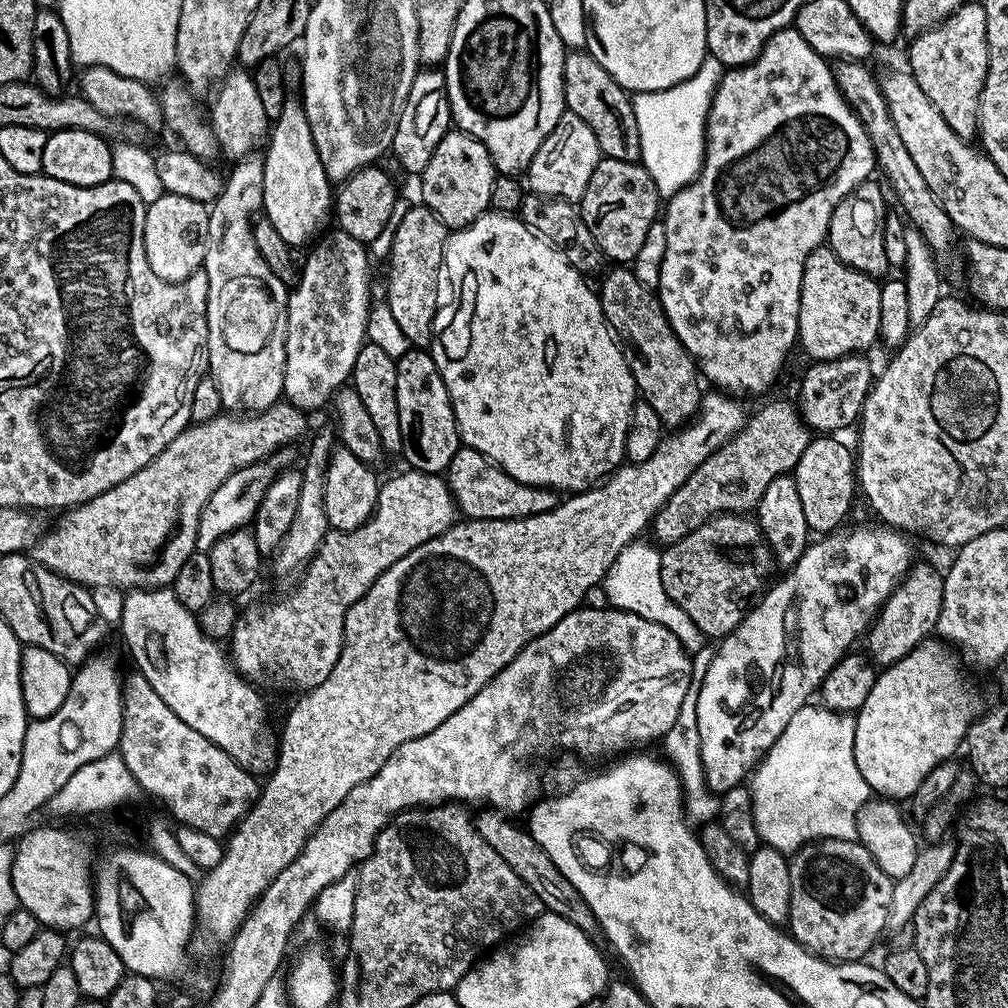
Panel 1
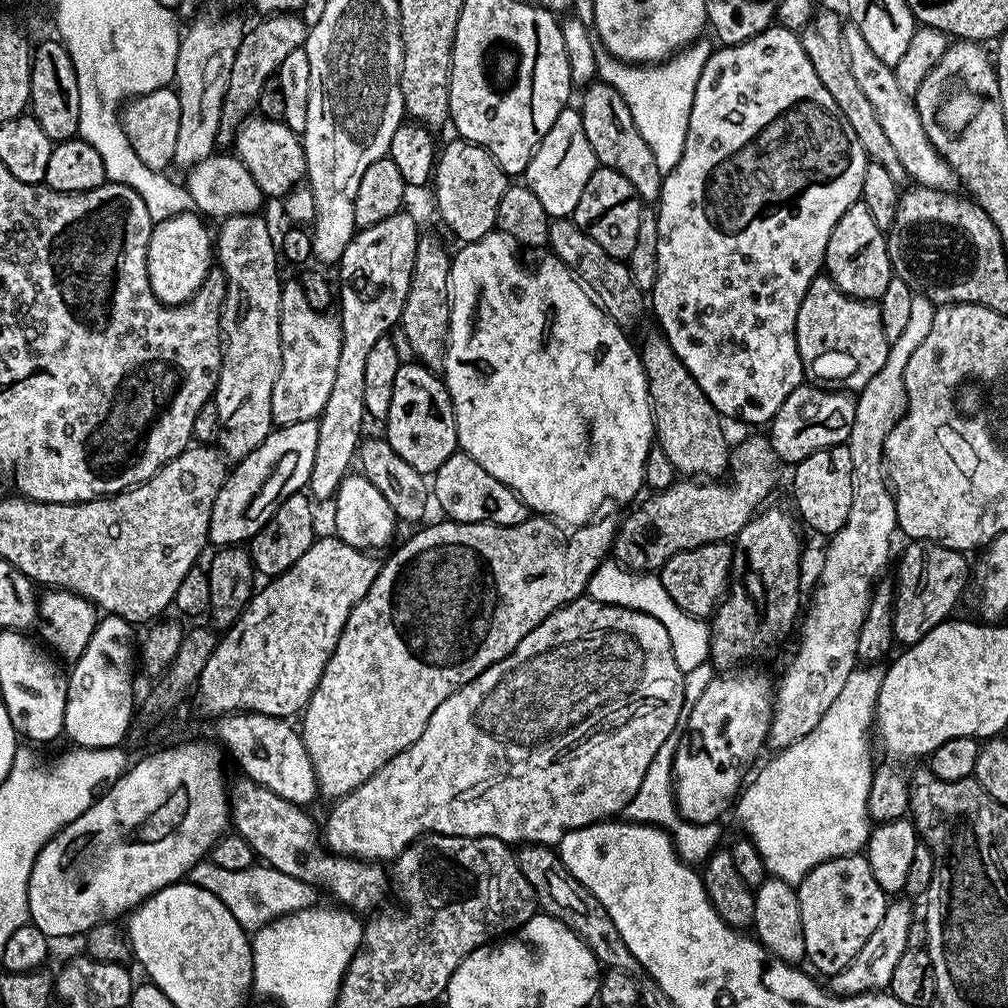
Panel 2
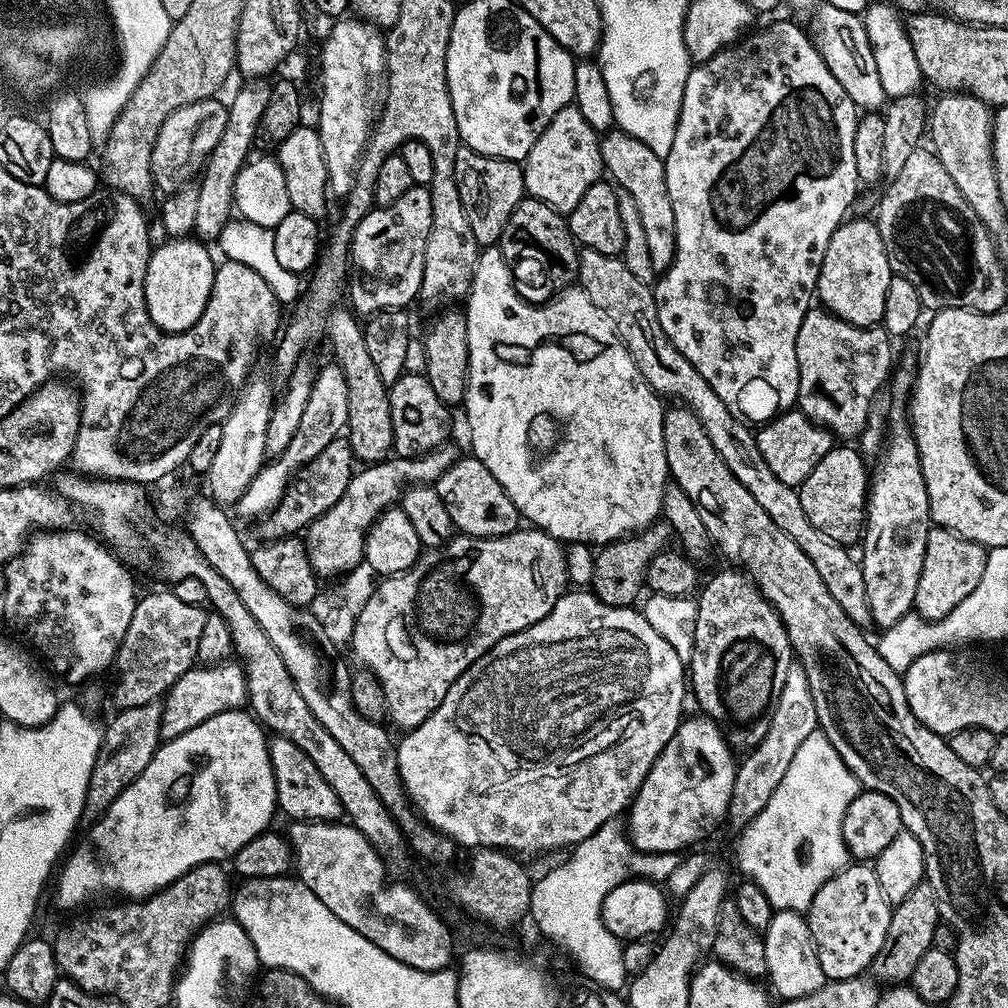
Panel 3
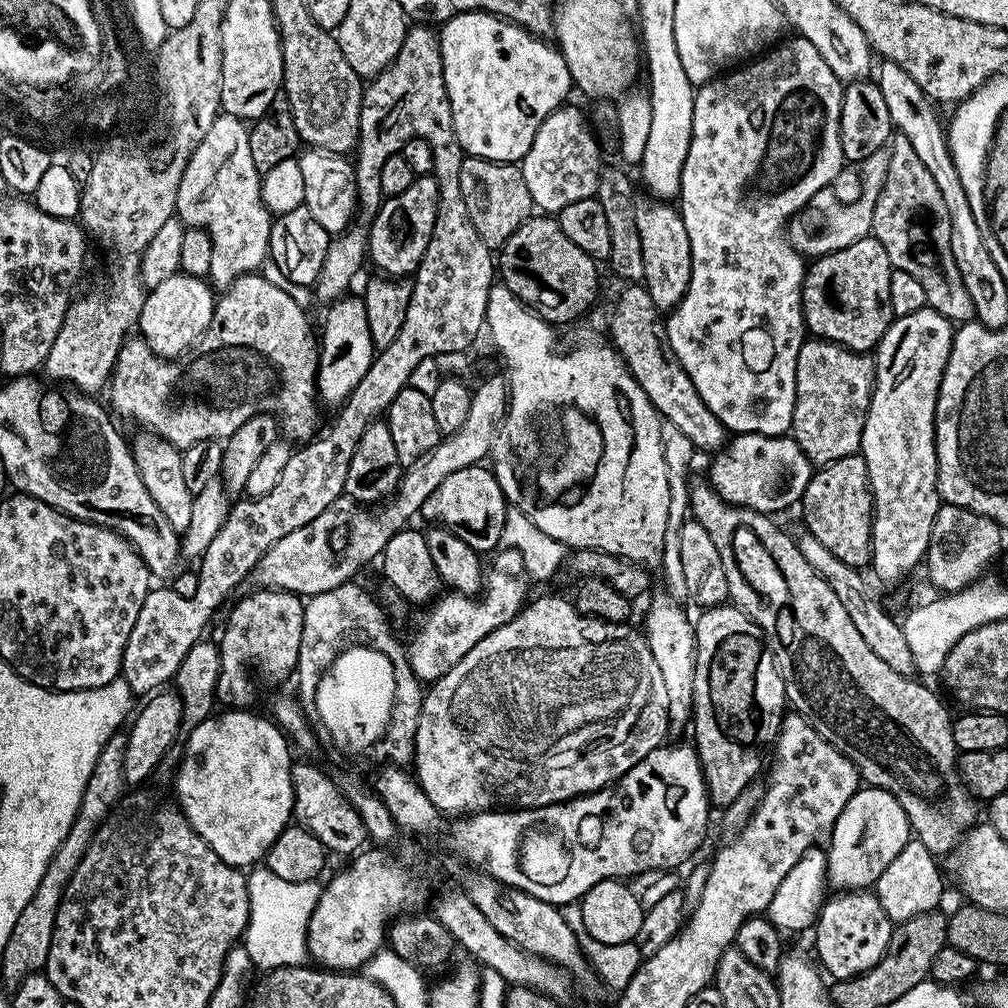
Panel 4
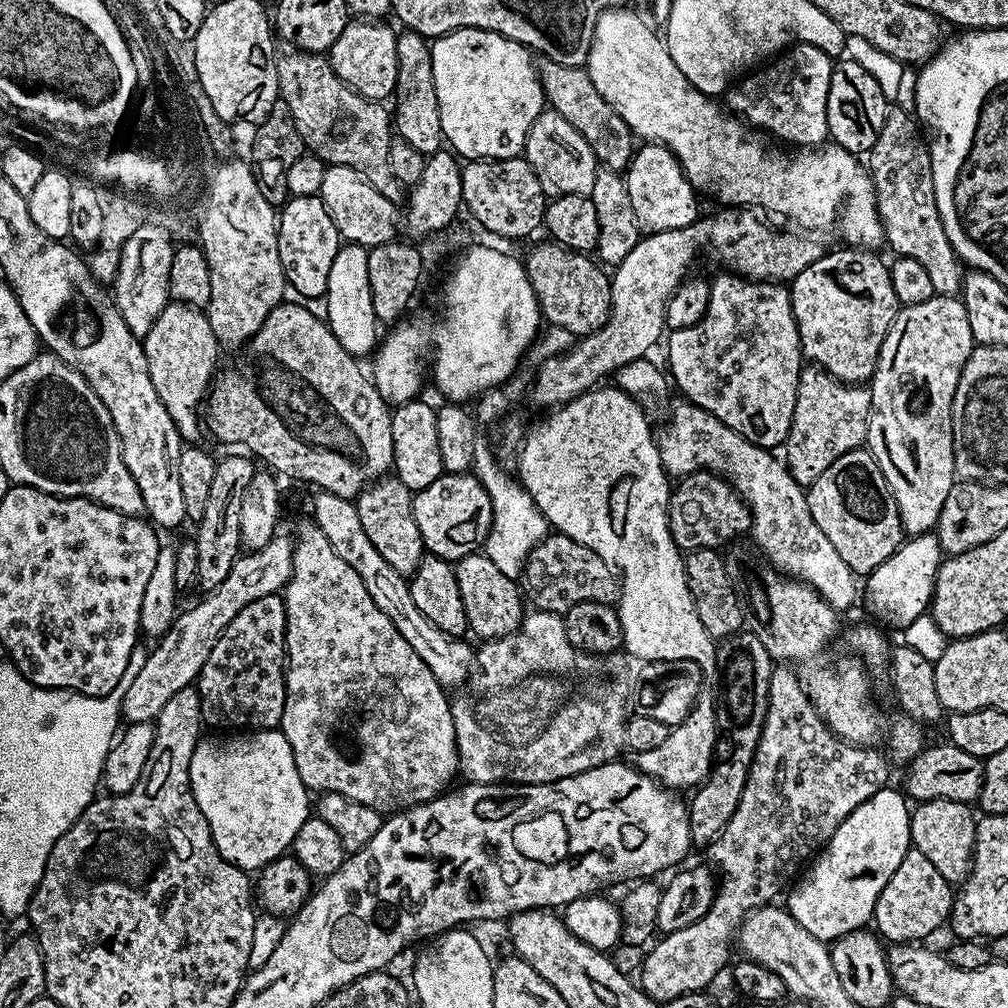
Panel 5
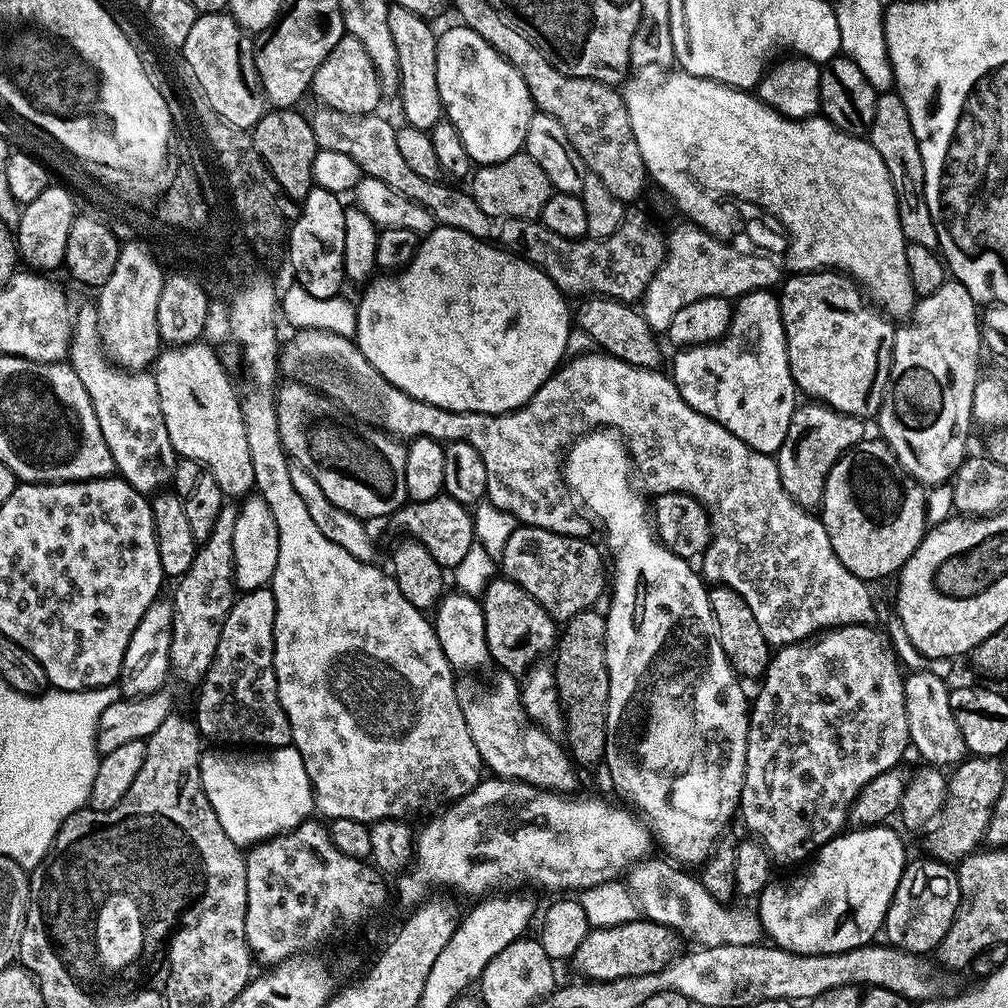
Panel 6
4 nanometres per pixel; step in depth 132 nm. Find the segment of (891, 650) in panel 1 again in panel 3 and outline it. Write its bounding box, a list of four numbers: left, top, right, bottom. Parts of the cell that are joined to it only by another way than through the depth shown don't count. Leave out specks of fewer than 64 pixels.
[915,526,989,620]

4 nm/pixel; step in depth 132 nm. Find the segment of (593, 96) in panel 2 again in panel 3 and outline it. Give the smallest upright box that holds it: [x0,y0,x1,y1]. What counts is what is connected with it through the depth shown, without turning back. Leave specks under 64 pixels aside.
[600,130,676,274]

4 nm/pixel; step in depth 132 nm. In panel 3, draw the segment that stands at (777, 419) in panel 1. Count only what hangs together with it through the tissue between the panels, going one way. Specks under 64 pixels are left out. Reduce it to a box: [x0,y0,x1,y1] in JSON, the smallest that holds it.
[590,522,673,607]

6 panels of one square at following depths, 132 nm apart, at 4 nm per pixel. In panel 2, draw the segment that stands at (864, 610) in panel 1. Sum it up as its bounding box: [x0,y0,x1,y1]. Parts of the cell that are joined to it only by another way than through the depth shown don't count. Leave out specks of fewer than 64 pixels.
[673,673,774,824]

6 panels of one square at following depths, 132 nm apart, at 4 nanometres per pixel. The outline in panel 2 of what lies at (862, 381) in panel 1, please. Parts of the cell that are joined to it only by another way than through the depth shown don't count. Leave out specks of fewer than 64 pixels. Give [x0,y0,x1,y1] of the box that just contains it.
[770,382,856,466]

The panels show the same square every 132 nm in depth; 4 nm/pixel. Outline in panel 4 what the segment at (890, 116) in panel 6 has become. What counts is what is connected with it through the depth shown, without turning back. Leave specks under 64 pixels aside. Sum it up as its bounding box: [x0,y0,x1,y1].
[871,135,975,322]

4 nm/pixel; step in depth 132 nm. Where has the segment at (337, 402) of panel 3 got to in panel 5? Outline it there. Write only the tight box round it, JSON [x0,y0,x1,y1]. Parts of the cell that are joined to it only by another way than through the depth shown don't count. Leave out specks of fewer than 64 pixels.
[326,243,378,358]

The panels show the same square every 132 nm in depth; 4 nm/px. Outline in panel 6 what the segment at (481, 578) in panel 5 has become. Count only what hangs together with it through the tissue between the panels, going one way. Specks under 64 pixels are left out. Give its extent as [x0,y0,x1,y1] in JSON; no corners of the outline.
[482,578,558,674]

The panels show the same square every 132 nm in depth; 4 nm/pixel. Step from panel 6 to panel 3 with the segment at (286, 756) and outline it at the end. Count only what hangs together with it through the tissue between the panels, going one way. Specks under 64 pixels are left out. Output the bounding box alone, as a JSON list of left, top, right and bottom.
[55,708,278,908]

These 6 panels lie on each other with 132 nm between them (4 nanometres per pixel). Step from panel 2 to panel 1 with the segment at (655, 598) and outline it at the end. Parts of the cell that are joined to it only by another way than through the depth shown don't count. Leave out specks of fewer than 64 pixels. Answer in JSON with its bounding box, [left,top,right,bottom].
[602,542,706,654]

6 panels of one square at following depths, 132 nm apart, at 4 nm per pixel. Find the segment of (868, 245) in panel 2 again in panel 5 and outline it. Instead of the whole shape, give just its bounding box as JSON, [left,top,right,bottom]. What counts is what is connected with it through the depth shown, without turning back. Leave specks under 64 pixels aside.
[790,246,900,385]

